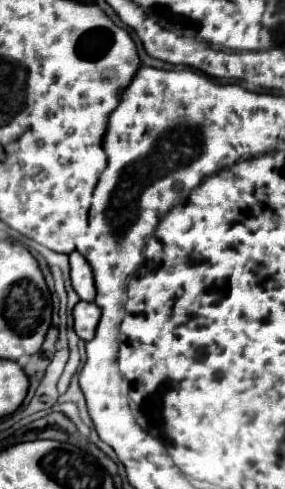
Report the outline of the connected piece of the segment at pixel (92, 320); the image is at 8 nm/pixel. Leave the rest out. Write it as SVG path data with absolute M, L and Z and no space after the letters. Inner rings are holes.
M77 302L77 306L73 308L73 318L75 318L75 334L89 342L95 336L99 318L101 318L101 308L93 302Z

